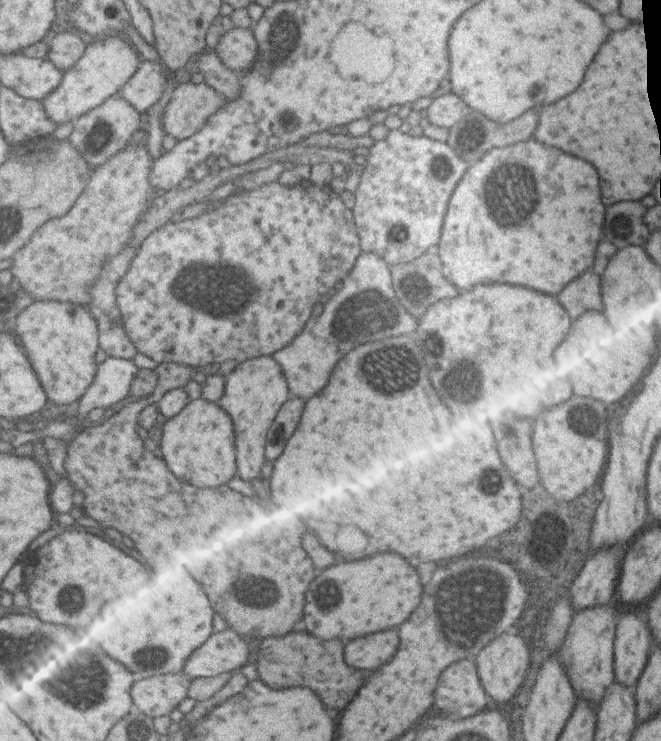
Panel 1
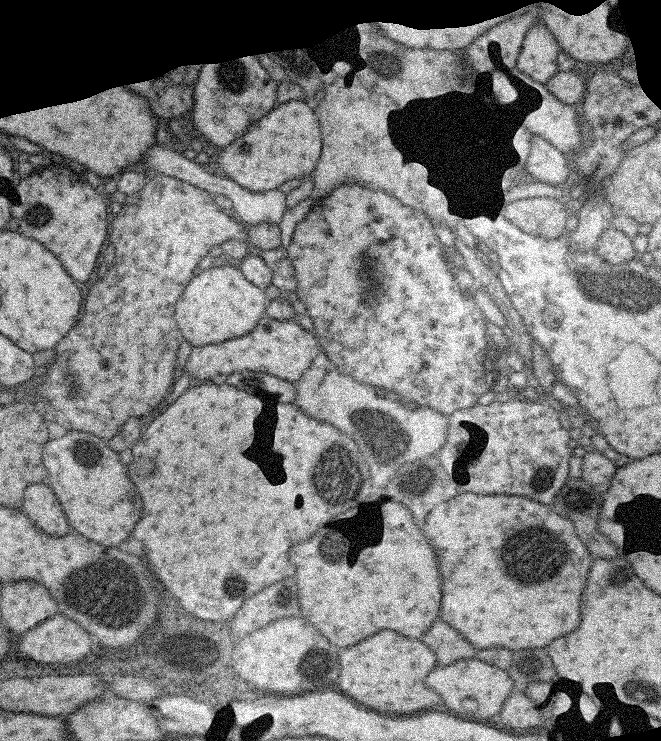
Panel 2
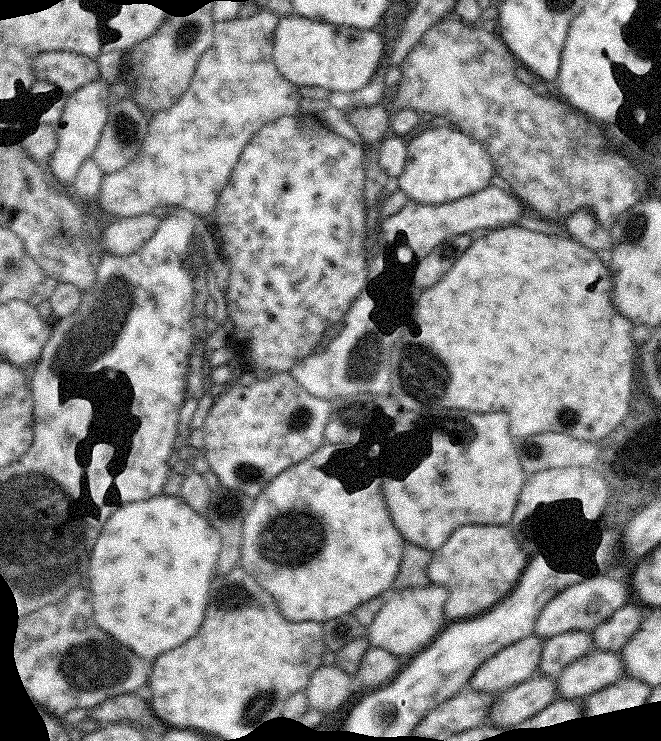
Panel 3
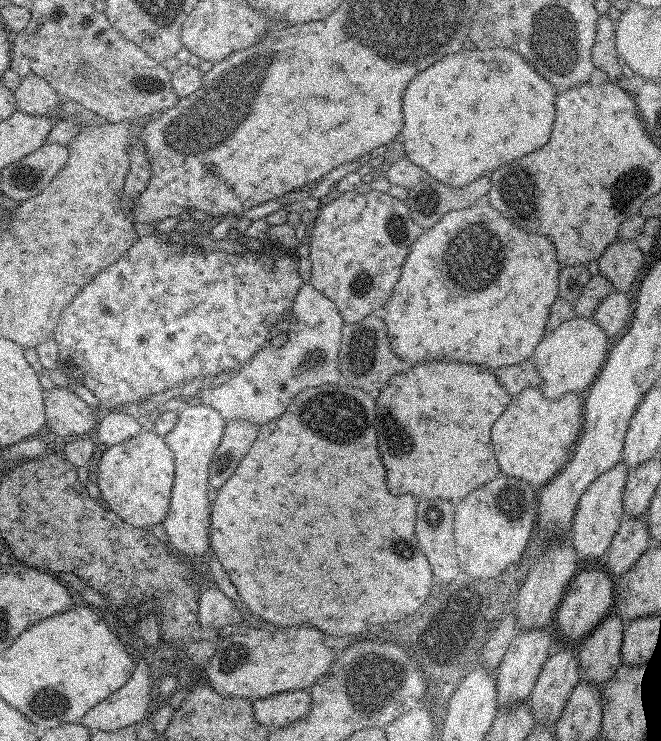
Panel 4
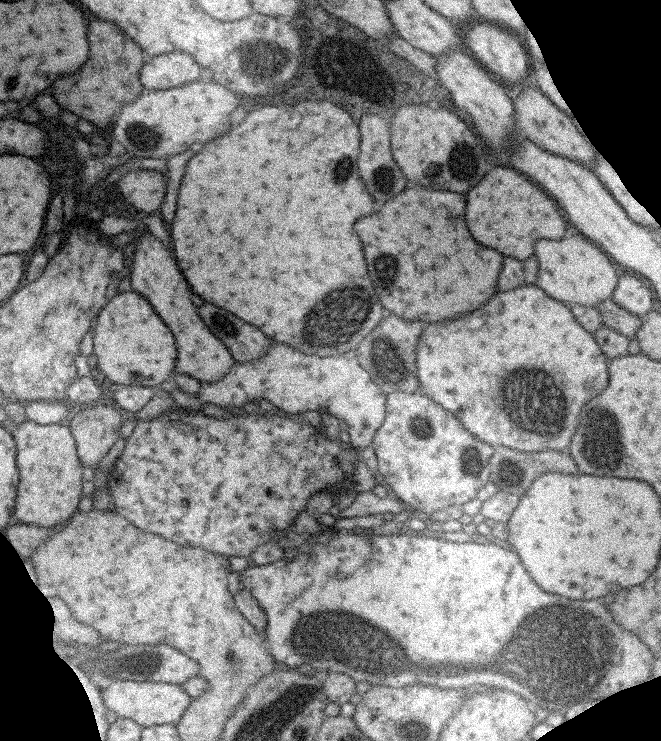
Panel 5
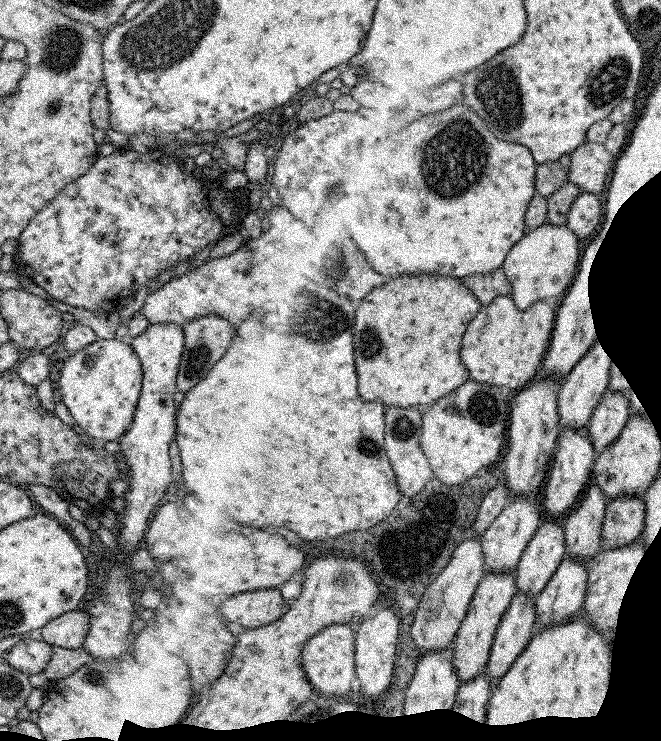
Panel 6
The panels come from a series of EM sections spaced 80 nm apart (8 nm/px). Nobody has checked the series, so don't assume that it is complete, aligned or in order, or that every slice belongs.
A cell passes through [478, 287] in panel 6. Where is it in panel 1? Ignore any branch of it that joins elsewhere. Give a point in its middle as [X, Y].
[583, 294]

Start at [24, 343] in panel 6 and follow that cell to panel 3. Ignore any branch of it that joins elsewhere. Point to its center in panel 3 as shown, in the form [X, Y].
[372, 122]

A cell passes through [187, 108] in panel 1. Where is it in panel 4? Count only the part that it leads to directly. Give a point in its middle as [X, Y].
[139, 167]

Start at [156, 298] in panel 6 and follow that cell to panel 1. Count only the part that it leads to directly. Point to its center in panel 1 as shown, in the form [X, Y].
[366, 309]

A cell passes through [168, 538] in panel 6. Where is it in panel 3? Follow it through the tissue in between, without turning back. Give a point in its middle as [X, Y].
[582, 225]

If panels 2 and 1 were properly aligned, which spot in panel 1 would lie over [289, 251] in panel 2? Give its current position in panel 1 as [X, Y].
[162, 362]

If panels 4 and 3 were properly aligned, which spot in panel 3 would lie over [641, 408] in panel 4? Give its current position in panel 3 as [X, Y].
[475, 675]

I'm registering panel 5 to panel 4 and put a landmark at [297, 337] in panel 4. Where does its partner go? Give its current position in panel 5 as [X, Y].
[337, 403]

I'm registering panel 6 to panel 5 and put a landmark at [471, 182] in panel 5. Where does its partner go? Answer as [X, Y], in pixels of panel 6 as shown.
[483, 384]

